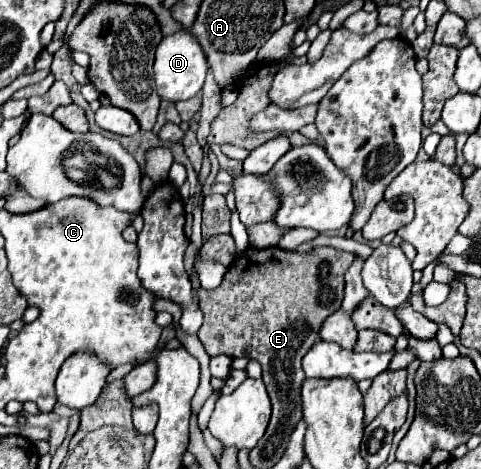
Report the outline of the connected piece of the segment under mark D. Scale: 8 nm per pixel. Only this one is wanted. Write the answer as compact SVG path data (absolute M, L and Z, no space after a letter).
M178 30L170 36L164 36L162 42L156 48L156 62L154 62L154 76L156 76L156 88L162 100L178 102L178 100L188 100L196 96L202 90L204 78L208 72L206 56L198 40L194 40L192 32L188 30Z

